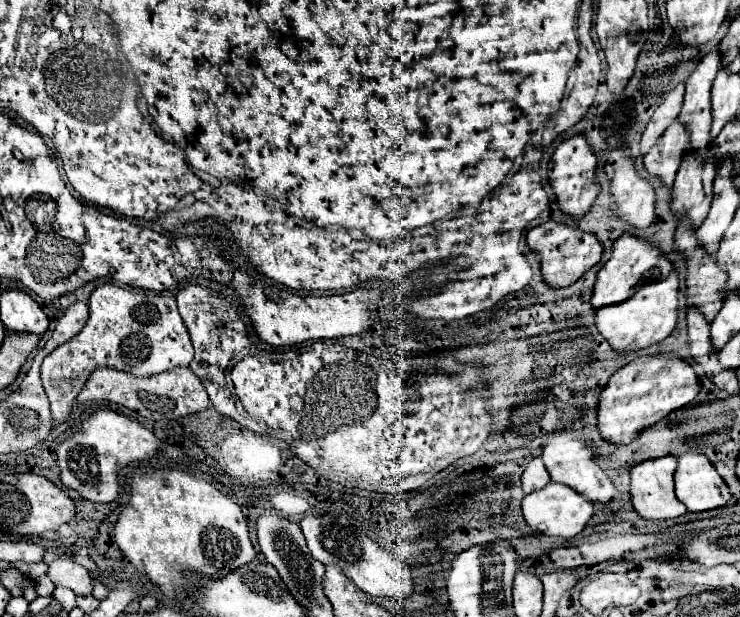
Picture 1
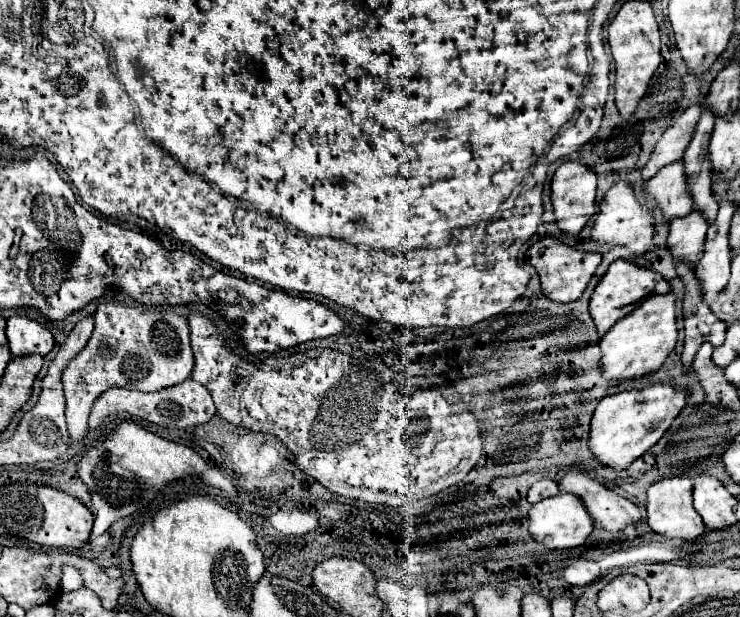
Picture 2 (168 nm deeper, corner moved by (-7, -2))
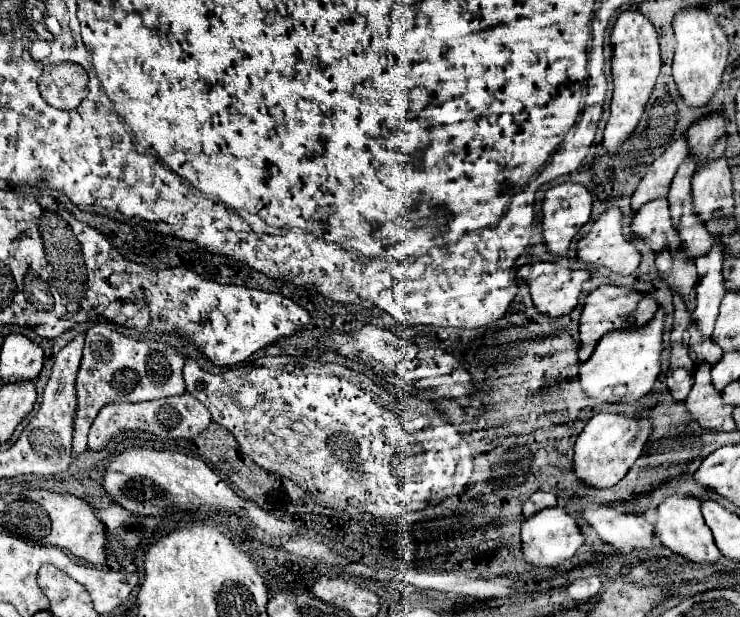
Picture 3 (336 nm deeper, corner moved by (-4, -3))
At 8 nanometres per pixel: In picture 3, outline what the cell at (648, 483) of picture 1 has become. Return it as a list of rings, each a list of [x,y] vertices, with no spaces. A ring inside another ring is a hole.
[[[668,496],[662,504],[658,504],[656,508],[656,524],[654,524],[654,534],[660,538],[660,542],[670,548],[672,552],[706,564],[706,562],[716,562],[720,558],[720,550],[714,544],[712,532],[706,526],[702,512],[700,512],[700,500],[692,498],[692,496]]]

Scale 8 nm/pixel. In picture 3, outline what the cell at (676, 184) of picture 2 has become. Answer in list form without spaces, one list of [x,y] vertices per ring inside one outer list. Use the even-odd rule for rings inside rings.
[[[668,198],[642,204],[632,220],[632,234],[648,240],[652,252],[660,252],[664,248],[676,250],[680,246],[680,236],[672,224]]]

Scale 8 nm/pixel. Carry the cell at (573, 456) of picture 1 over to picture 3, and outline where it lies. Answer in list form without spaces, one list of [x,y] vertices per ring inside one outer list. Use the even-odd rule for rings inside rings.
[[[586,504],[582,512],[584,520],[598,532],[598,536],[616,546],[620,552],[632,552],[634,548],[650,548],[652,536],[654,536],[654,524],[644,514],[622,514],[614,506],[598,506],[598,504]]]

